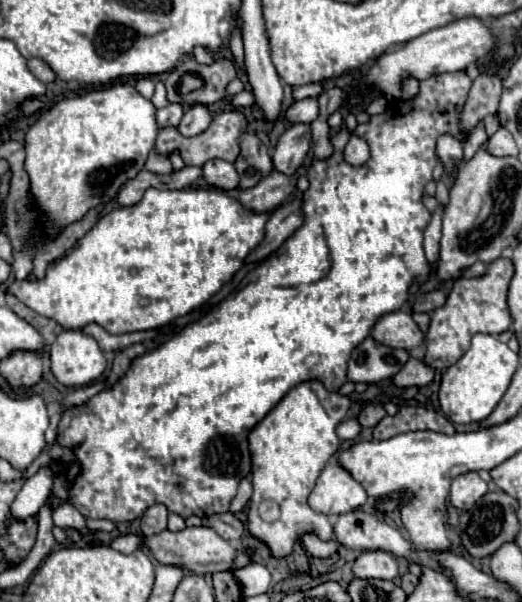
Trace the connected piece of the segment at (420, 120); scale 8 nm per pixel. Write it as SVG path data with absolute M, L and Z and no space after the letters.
M457 71L457 73L441 73L441 75L433 75L425 81L421 81L421 93L419 97L411 99L411 101L397 101L393 103L383 115L373 115L369 123L361 123L355 129L355 135L365 139L369 143L371 149L371 157L365 165L361 167L351 167L345 159L343 159L343 149L349 141L349 131L343 129L333 137L333 145L335 145L335 153L325 159L325 161L313 161L307 177L309 177L309 189L303 193L303 211L304 223L295 231L295 235L291 235L291 239L287 239L279 251L275 251L269 259L265 259L259 267L257 267L257 275L255 275L255 283L249 283L247 287L243 287L239 293L227 297L225 301L221 301L219 305L215 305L211 309L211 313L205 313L203 317L199 317L197 321L185 325L181 331L177 331L175 335L171 335L165 343L161 343L157 349L135 357L127 369L127 373L109 389L103 389L101 393L97 393L95 397L91 397L87 403L77 405L73 409L65 409L57 427L57 443L61 447L69 447L75 453L75 461L81 465L81 473L75 477L73 485L69 487L69 499L59 499L49 495L45 505L49 505L51 509L57 509L63 503L71 503L81 515L85 515L87 519L111 519L111 521L133 521L137 517L141 517L151 505L163 503L167 507L169 513L177 513L183 519L197 515L197 517L207 517L207 515L217 515L217 513L227 513L229 511L229 503L237 493L237 485L241 479L251 475L251 453L249 453L249 433L251 429L283 399L283 395L287 395L287 391L303 381L319 381L325 385L327 391L339 391L339 387L347 381L345 373L347 373L347 361L351 357L351 351L369 335L371 327L375 325L375 321L391 311L401 309L401 305L409 299L409 281L419 279L419 283L423 283L429 273L431 273L431 265L425 259L423 253L423 231L431 219L431 213L427 211L427 207L421 203L423 197L423 189L425 183L433 177L433 167L435 167L435 141L439 135L443 133L451 133L457 139L463 139L465 133L459 129L459 113L461 107L467 99L471 87L471 79L467 77L465 71Z

